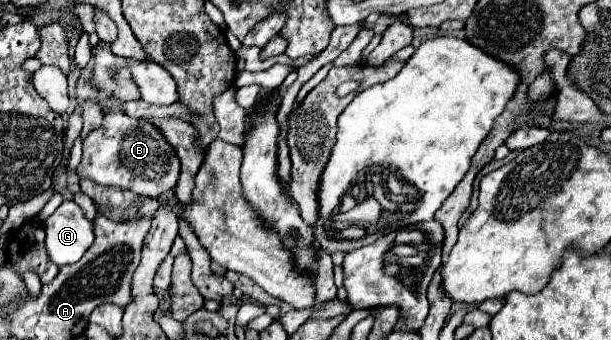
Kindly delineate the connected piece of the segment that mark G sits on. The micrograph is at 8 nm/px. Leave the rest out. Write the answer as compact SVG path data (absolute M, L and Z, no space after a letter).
M69 199L47 217L45 233L47 255L59 267L79 261L95 239L93 221L89 221L83 209Z

